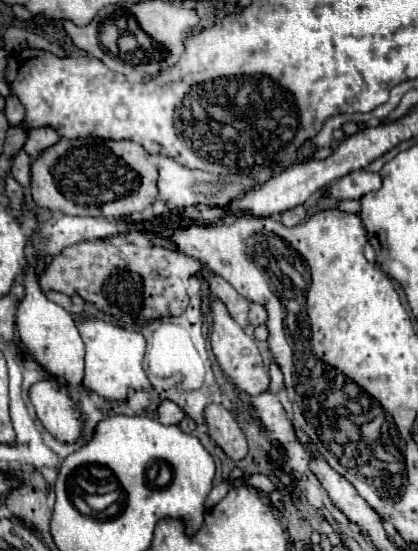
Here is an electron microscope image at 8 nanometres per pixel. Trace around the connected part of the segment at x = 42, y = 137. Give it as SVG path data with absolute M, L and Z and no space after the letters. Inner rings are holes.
M36 128L36 130L30 130L28 142L24 146L24 152L32 160L36 160L36 156L40 156L40 152L44 152L46 148L50 148L58 140L60 140L60 136L52 128Z

